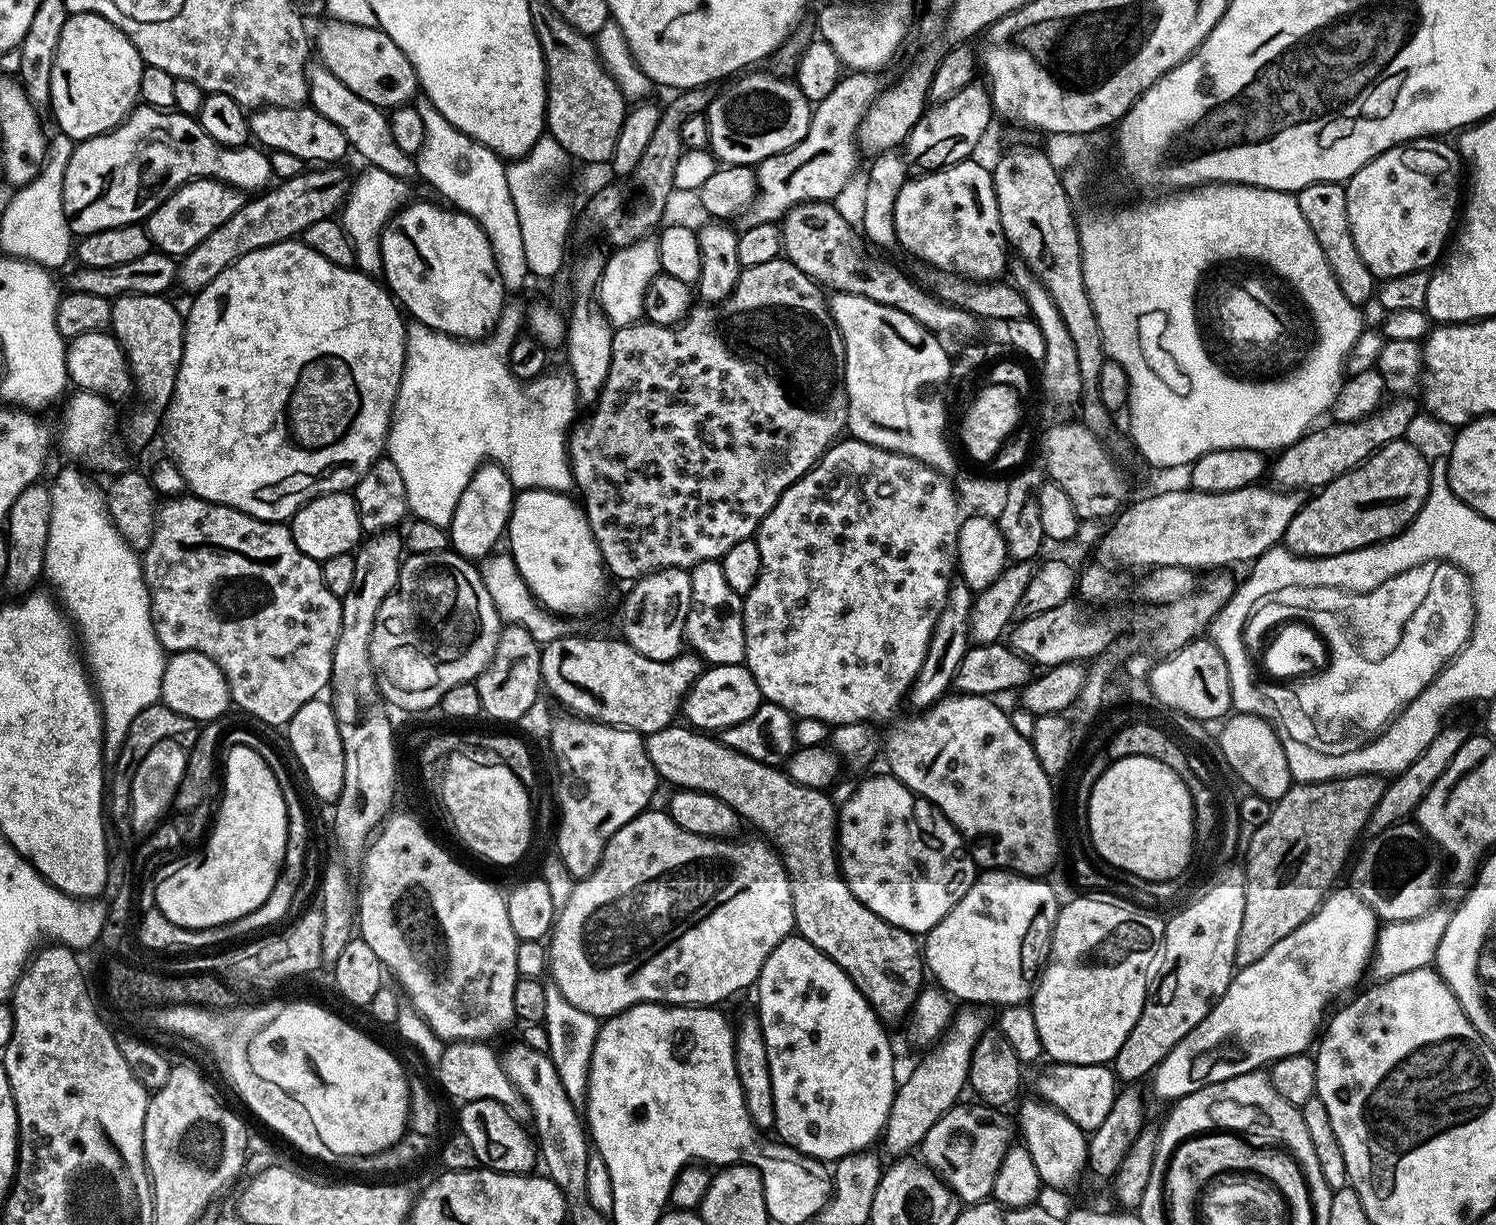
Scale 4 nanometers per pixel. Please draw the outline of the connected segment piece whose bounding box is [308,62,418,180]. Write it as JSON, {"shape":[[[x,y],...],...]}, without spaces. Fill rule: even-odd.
{"shape":[[[312,62],[308,66],[308,100],[311,107],[316,109],[322,118],[330,118],[342,134],[346,134],[348,147],[353,153],[357,152],[362,159],[371,167],[378,170],[386,170],[386,174],[394,174],[398,178],[408,180],[415,177],[418,172],[418,164],[413,157],[406,154],[394,143],[394,134],[390,130],[390,122],[386,115],[385,109],[375,108],[366,98],[358,98],[346,82],[334,78],[334,74],[328,67],[321,62]]]}

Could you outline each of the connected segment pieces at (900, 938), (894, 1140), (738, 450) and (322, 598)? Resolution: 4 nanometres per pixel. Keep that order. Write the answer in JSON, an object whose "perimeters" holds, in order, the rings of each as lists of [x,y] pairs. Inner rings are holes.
{"perimeters":[[[[673,722],[667,728],[647,733],[644,745],[657,777],[677,789],[689,788],[710,794],[736,811],[741,821],[749,820],[778,849],[790,882],[792,909],[796,919],[795,931],[822,954],[826,954],[856,983],[856,989],[868,1000],[869,1006],[885,1025],[896,1024],[909,1015],[926,980],[926,965],[917,937],[904,928],[888,924],[874,914],[856,895],[841,875],[838,859],[838,808],[827,791],[796,784],[787,771],[763,764],[724,744],[723,739],[705,734],[691,726],[679,728]]],[[[960,1006],[955,1009],[951,1024],[924,1060],[908,1077],[901,1079],[892,1109],[888,1115],[888,1127],[882,1133],[882,1145],[892,1158],[904,1158],[908,1151],[919,1149],[930,1126],[949,1110],[957,1107],[959,1098],[968,1088],[968,1071],[974,1054],[974,1046],[989,1031],[989,1009],[984,1006]]],[[[777,258],[770,262],[762,262],[762,266],[750,266],[749,268],[743,269],[738,278],[738,282],[734,286],[734,290],[719,306],[713,306],[703,302],[697,303],[692,311],[689,312],[679,324],[665,326],[663,324],[637,322],[635,324],[626,324],[617,327],[615,331],[613,331],[612,353],[610,354],[610,374],[606,378],[606,386],[601,392],[597,404],[591,409],[591,412],[593,412],[592,417],[588,420],[588,425],[581,430],[580,437],[578,437],[578,435],[575,437],[574,447],[570,448],[570,459],[573,481],[575,487],[580,487],[580,492],[584,495],[582,504],[588,513],[588,521],[592,527],[594,538],[600,543],[600,553],[604,559],[605,569],[607,569],[615,579],[617,576],[620,580],[635,582],[639,580],[641,576],[646,576],[649,572],[654,572],[662,568],[683,568],[685,570],[691,570],[695,564],[701,564],[707,560],[719,560],[720,557],[726,554],[726,550],[730,550],[730,546],[734,546],[737,542],[753,539],[756,534],[756,529],[760,527],[762,518],[766,518],[766,514],[770,514],[770,510],[776,505],[778,498],[782,498],[782,494],[786,489],[794,482],[801,480],[801,478],[824,457],[825,452],[845,435],[848,426],[848,395],[844,389],[844,340],[841,338],[836,324],[832,321],[832,313],[828,310],[828,300],[823,294],[825,295],[821,285],[817,284],[815,280],[812,280],[806,274],[802,274],[802,270],[798,270],[798,266],[794,266],[786,259]]],[[[177,494],[165,499],[159,505],[156,513],[156,533],[150,546],[143,549],[142,563],[144,581],[152,599],[152,620],[156,623],[160,645],[169,653],[201,652],[206,654],[222,670],[228,683],[228,695],[235,707],[237,704],[242,711],[249,712],[254,719],[261,720],[264,724],[284,726],[294,718],[294,714],[298,714],[298,710],[302,710],[302,706],[306,706],[306,702],[317,699],[323,693],[320,691],[323,688],[325,691],[331,685],[334,648],[342,630],[342,600],[341,597],[330,594],[322,578],[321,561],[310,558],[298,548],[292,537],[292,529],[287,523],[259,520],[225,504],[201,500],[199,496],[191,494]]]]}

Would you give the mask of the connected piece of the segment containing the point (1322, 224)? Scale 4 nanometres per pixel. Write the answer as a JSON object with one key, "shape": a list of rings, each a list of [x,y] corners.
{"shape":[[[1327,180],[1306,186],[1301,192],[1295,193],[1295,197],[1302,210],[1302,218],[1306,218],[1306,226],[1310,226],[1318,246],[1322,246],[1322,254],[1338,282],[1338,290],[1342,290],[1342,294],[1351,304],[1364,306],[1367,300],[1373,299],[1374,277],[1366,264],[1362,262],[1352,241],[1346,214],[1344,189],[1343,183]]]}

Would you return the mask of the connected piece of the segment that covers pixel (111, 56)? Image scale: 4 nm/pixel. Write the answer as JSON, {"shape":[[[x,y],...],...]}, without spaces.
{"shape":[[[93,12],[71,13],[66,26],[62,26],[62,38],[58,38],[54,74],[50,78],[50,113],[52,112],[53,118],[56,119],[55,127],[75,142],[111,132],[132,113],[133,108],[137,107],[145,67],[140,51],[130,42],[127,34],[118,30],[118,26]]]}

